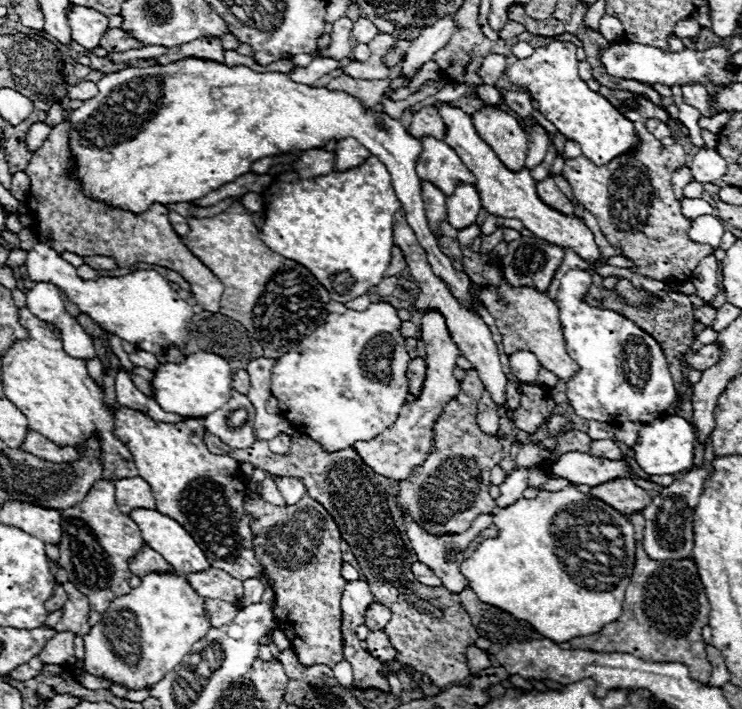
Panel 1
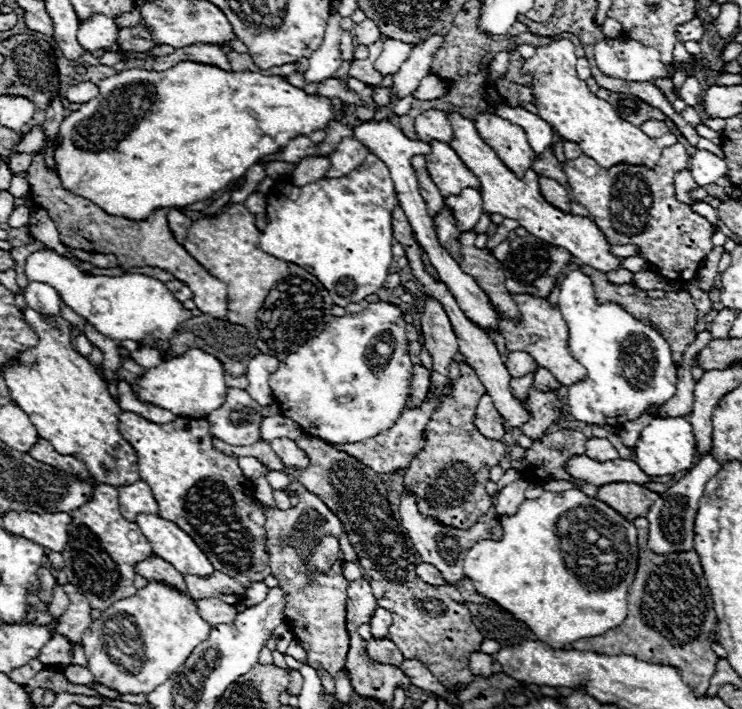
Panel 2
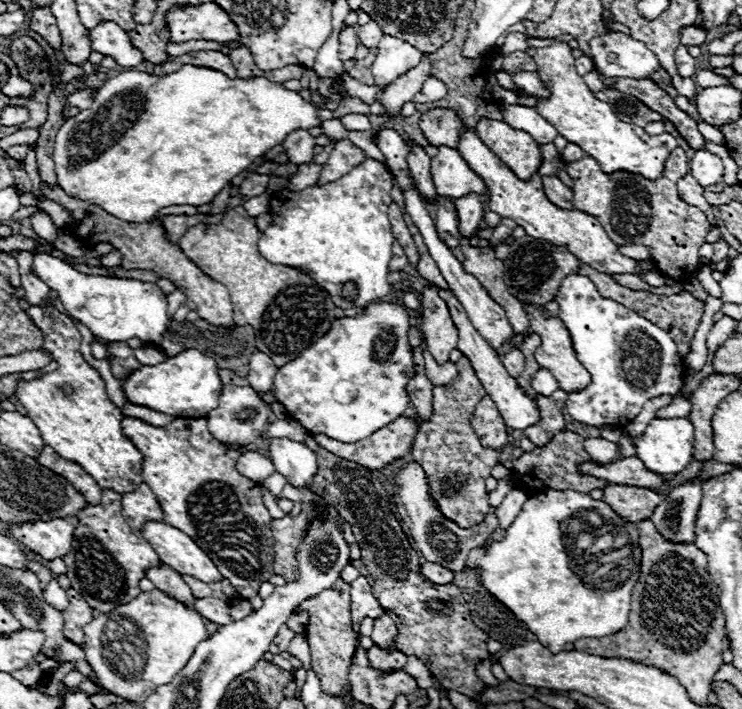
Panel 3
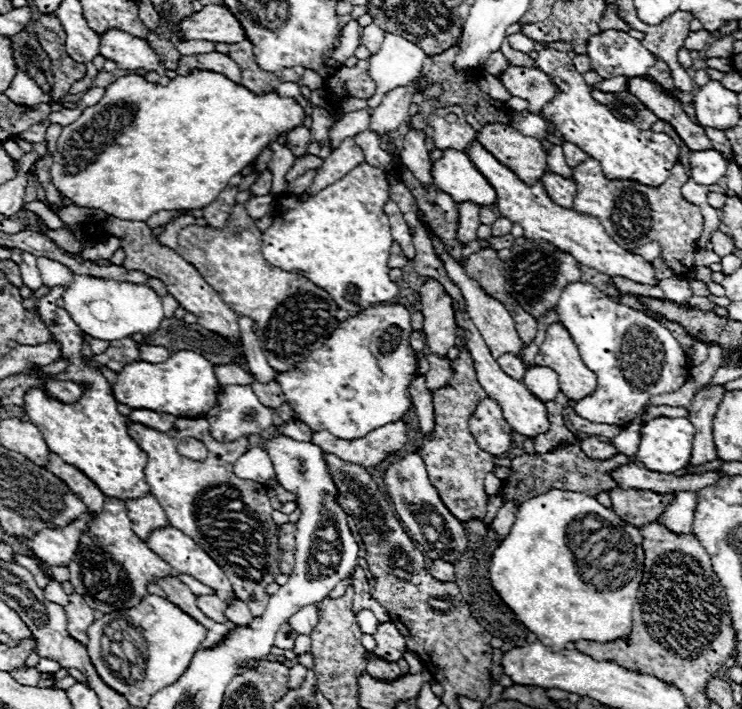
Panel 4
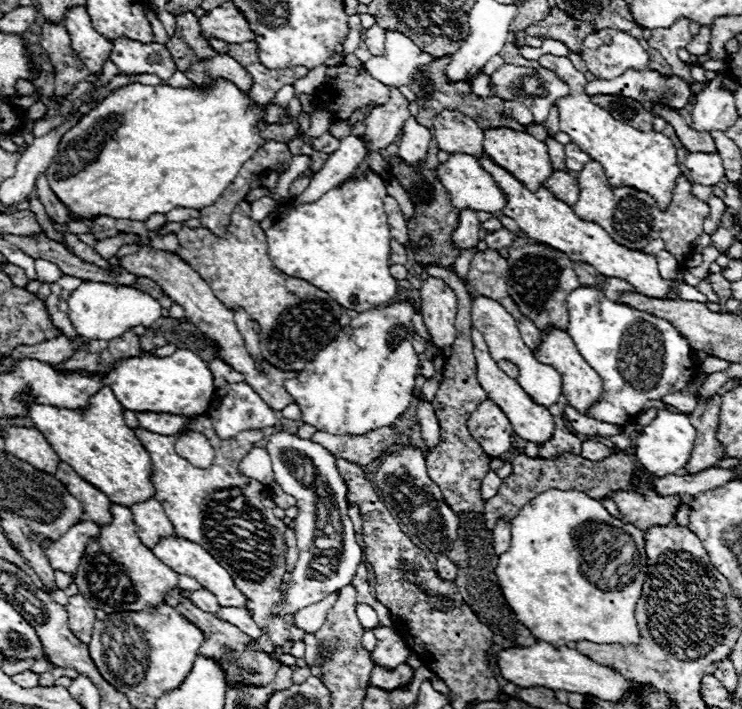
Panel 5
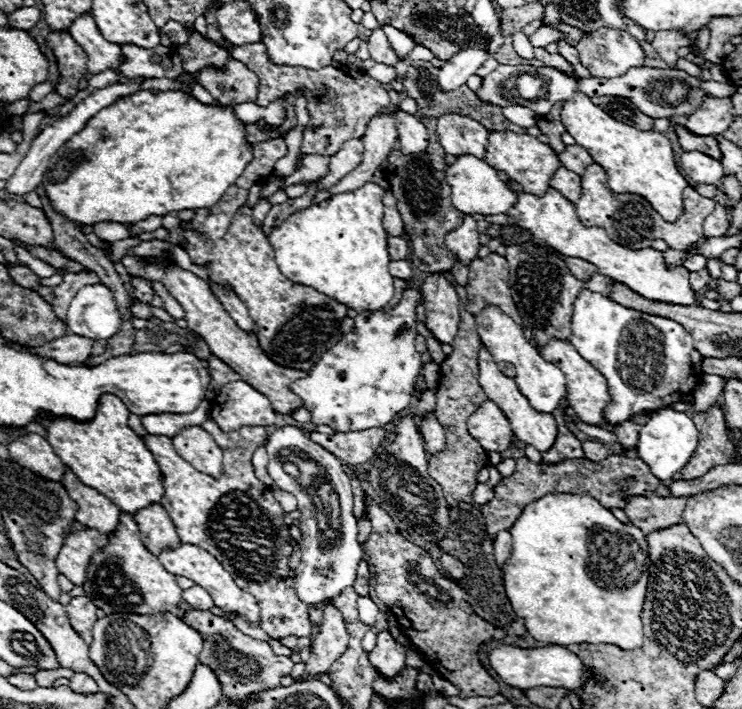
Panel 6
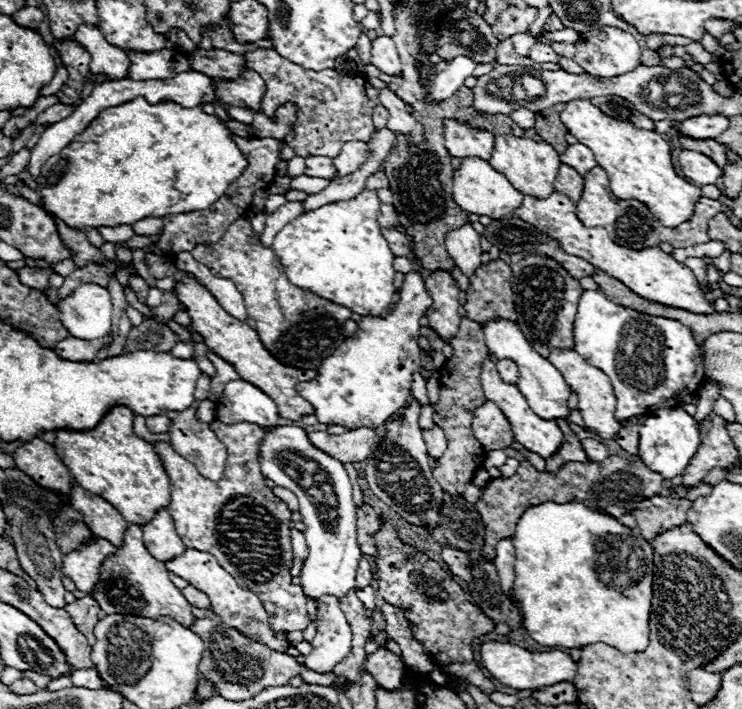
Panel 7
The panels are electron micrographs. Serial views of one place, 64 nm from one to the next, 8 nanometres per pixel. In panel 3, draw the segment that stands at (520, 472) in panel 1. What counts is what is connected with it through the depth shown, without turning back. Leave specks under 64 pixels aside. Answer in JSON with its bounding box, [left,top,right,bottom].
[496,486,528,530]

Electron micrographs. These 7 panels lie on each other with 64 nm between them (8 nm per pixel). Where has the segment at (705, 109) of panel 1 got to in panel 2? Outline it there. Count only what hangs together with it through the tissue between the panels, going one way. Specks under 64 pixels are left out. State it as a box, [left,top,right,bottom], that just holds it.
[680,78,704,106]

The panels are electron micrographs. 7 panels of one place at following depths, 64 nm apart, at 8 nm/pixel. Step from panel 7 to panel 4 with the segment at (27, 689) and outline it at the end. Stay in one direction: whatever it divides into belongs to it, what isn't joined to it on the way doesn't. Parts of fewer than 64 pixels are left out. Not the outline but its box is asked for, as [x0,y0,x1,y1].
[12,668,40,686]

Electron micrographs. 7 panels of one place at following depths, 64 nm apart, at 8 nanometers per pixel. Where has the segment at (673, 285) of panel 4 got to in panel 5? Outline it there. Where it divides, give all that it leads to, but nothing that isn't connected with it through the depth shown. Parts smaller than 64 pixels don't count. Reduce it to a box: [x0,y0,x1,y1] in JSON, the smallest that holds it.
[676,282,707,302]

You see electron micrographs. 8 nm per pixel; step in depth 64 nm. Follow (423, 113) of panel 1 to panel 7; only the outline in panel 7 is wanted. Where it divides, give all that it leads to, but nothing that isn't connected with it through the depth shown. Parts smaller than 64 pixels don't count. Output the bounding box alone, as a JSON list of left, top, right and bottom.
[444,120,494,160]

